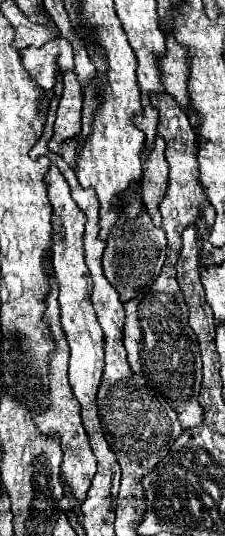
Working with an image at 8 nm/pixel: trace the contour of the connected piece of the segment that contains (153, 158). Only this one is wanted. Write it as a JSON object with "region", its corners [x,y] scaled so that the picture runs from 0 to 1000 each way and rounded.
{"region":[[[693,254],[684,276],[676,280],[649,276],[622,295],[631,310],[649,310],[631,328],[631,373],[684,422],[711,422],[702,377],[729,366],[738,340],[747,340],[747,302],[729,295],[729,276],[738,276],[738,265]]]}

